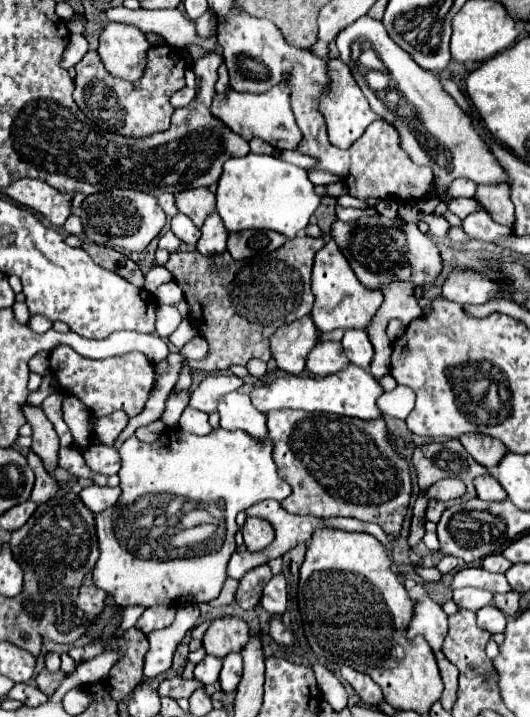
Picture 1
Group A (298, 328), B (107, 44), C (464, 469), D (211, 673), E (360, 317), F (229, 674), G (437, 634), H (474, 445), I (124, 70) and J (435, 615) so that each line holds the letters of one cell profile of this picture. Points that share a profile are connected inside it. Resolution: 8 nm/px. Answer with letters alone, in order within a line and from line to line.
A
B I
C
D
E
F
G J
H

